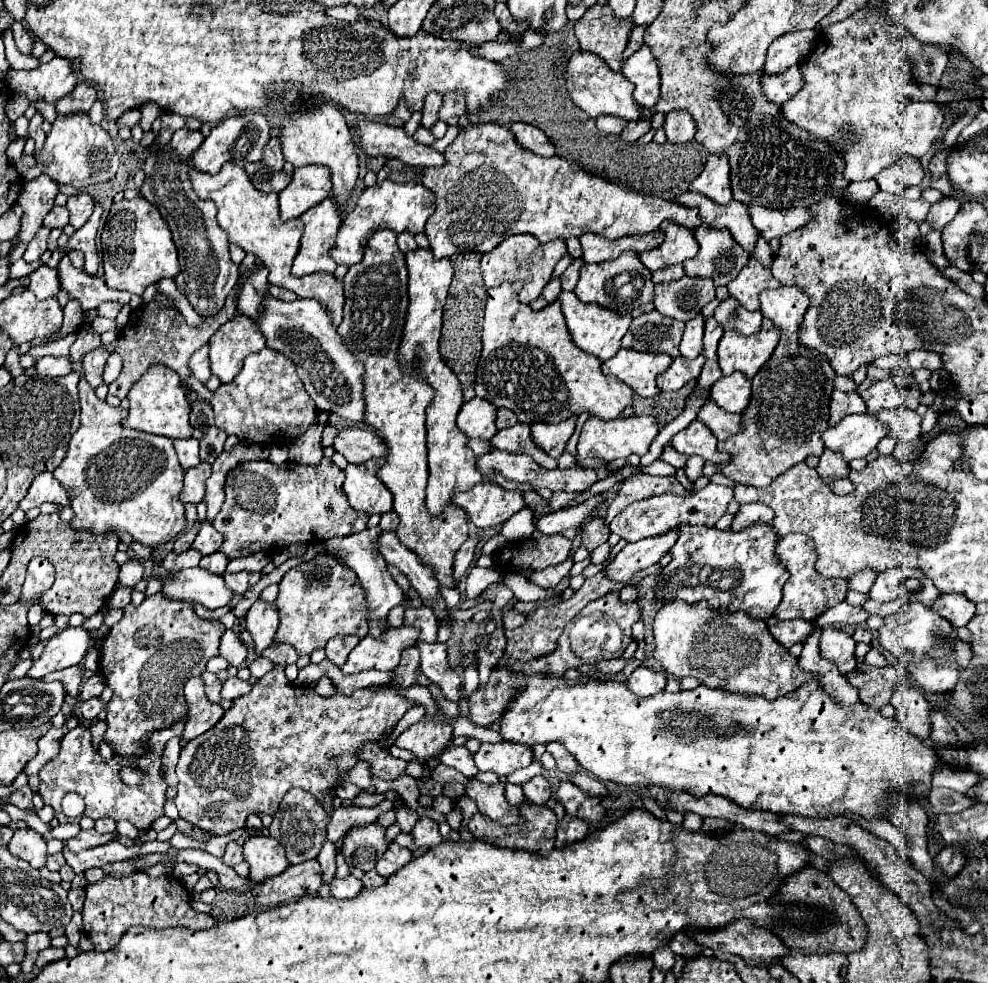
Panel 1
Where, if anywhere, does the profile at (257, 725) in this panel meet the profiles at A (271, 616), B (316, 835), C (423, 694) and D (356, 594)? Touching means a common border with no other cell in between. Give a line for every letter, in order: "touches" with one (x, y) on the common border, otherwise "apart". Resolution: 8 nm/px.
A: touches (265, 648)
B: touches (294, 788)
C: touches (402, 695)
D: touches (289, 644)

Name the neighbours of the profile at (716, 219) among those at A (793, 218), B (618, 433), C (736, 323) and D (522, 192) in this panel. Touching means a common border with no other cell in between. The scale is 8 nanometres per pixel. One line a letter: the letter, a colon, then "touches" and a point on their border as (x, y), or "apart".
A: touches (753, 223)
B: apart
C: apart
D: touches (691, 207)

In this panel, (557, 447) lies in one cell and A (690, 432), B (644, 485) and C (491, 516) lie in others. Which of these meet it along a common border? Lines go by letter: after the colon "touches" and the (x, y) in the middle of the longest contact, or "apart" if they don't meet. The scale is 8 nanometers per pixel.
A: apart
B: apart
C: apart

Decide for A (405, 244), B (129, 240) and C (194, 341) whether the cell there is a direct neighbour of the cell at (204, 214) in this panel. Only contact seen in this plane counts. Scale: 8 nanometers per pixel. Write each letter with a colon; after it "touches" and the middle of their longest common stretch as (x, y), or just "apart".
A: apart
B: touches (169, 230)
C: touches (224, 302)

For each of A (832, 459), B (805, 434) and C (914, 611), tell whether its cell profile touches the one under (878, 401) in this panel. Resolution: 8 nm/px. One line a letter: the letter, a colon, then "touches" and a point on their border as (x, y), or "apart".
A: apart
B: apart
C: apart

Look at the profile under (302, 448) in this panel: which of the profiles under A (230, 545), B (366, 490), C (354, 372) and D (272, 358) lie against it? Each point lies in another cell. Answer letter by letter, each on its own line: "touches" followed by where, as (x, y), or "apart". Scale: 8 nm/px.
A: touches (306, 464)
B: apart
C: touches (323, 411)
D: touches (306, 430)

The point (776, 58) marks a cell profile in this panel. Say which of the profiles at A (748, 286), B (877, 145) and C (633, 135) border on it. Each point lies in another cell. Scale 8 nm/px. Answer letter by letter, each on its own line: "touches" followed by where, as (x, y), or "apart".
A: apart
B: touches (810, 54)
C: apart

